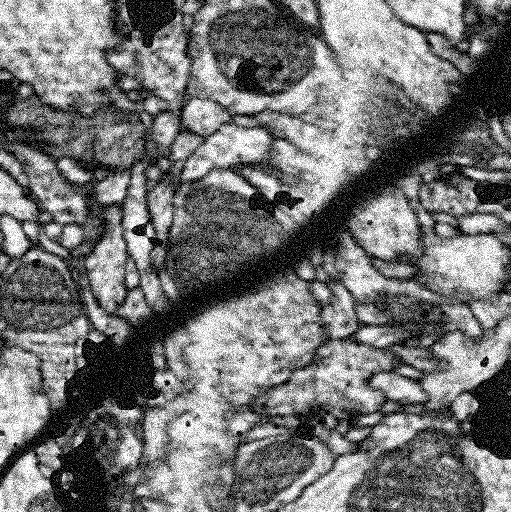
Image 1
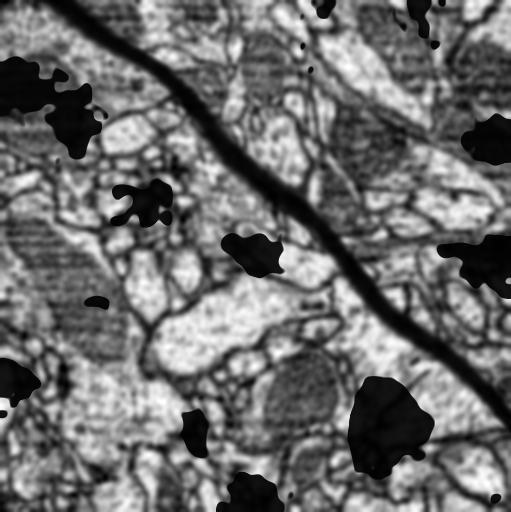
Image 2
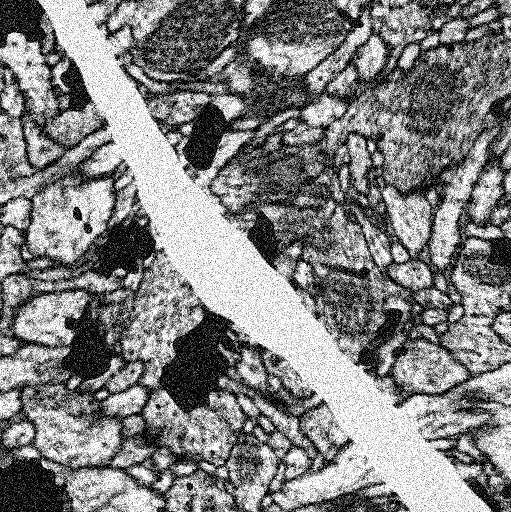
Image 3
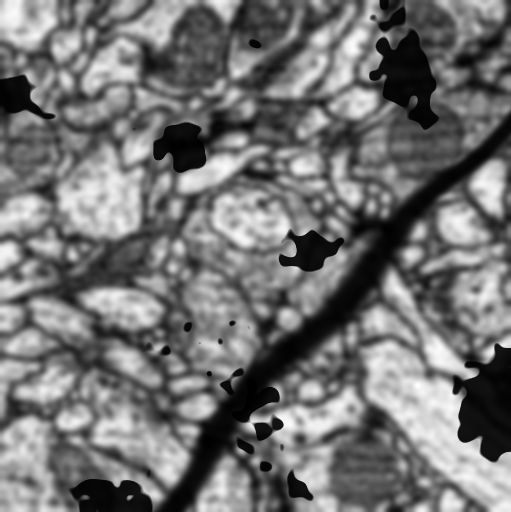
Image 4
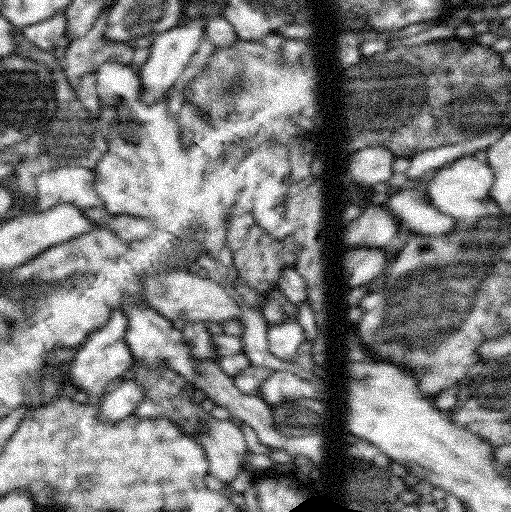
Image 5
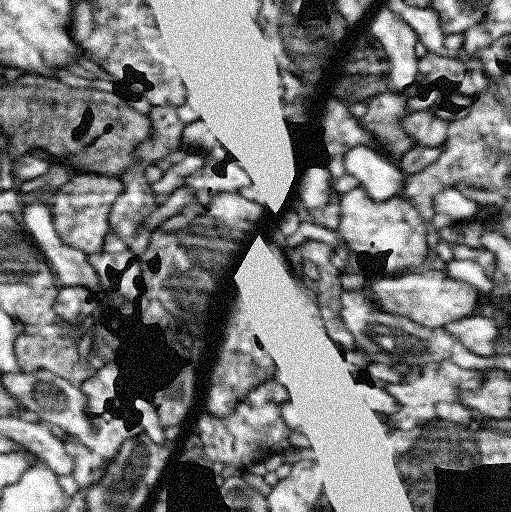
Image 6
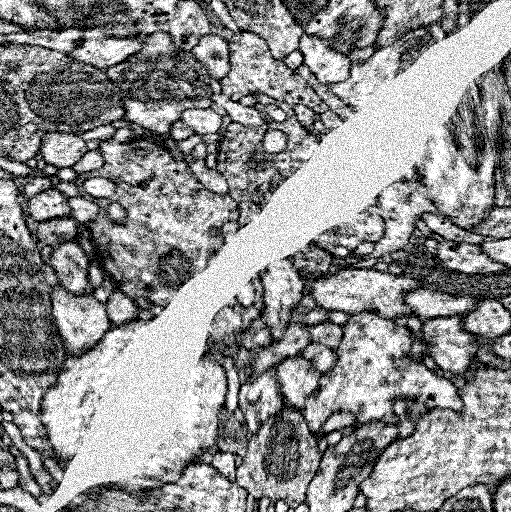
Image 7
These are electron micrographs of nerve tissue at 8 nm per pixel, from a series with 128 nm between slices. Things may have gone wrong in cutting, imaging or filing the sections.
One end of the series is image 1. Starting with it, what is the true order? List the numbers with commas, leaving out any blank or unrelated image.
1, 6, 3, 4, 5, 7, 2

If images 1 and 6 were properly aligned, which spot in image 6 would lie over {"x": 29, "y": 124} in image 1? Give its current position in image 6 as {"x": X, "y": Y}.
{"x": 8, "y": 111}

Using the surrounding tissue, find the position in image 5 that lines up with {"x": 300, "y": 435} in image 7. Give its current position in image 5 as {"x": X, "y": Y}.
{"x": 266, "y": 408}

